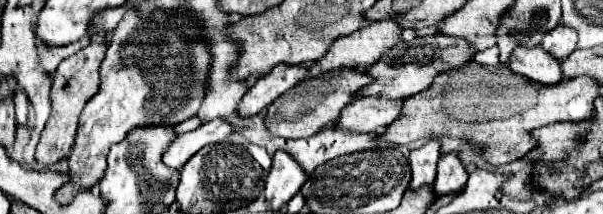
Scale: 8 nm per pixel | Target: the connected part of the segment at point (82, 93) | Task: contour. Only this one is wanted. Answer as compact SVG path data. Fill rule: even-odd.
M99 31L91 37L91 43L85 49L67 57L57 67L57 73L53 79L53 89L51 89L51 101L53 101L51 119L47 121L47 125L41 133L41 141L39 141L37 153L35 153L35 157L41 165L51 167L71 151L71 147L75 143L79 115L81 115L83 107L87 105L87 99L91 99L95 95L95 91L99 91L99 83L101 83L99 67L101 67L101 61L105 59L105 49L107 49L107 39L105 39L105 33Z

